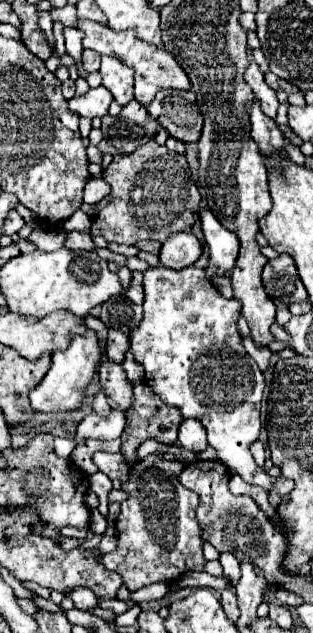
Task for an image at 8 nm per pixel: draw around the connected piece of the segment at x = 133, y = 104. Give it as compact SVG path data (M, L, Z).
M131 100L127 106L123 106L119 116L103 116L103 136L119 148L119 152L133 152L147 140L155 136L155 132L161 128L157 120L153 120L145 106L137 100Z

